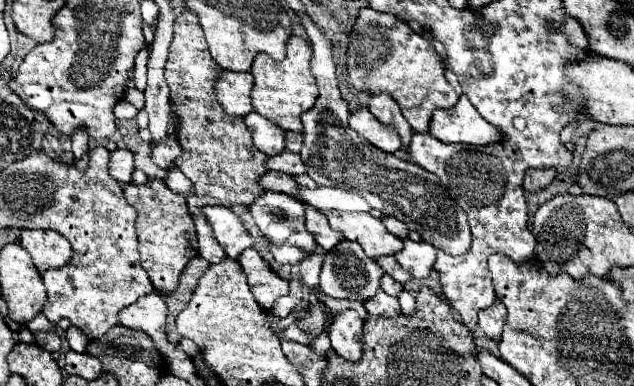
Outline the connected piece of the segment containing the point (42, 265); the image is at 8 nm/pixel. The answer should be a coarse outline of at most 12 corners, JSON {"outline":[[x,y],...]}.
{"outline":[[20,230],[40,274],[66,266],[66,238],[52,230]]}

